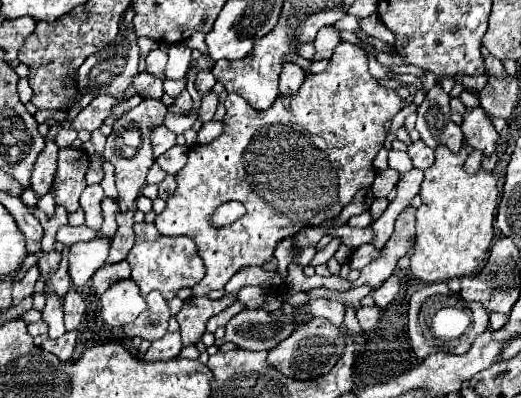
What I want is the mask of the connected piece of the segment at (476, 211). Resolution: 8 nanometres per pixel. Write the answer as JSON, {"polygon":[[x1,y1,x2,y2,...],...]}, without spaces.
{"polygon":[[448,147,436,149,434,165,424,173,420,187,422,205,416,209,416,249,410,257,410,271,426,283,462,279,478,273,494,237,494,213,498,205,496,177,488,171,468,175,464,161,468,147,452,153]]}

